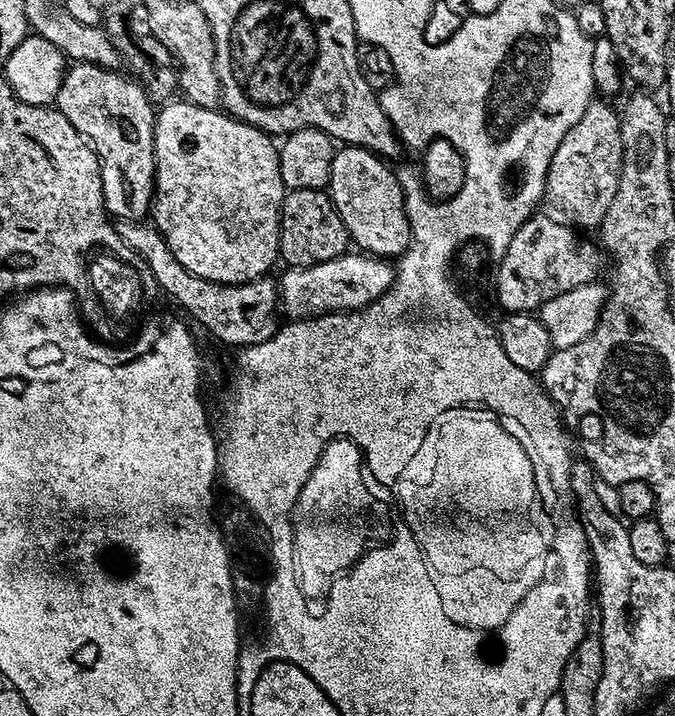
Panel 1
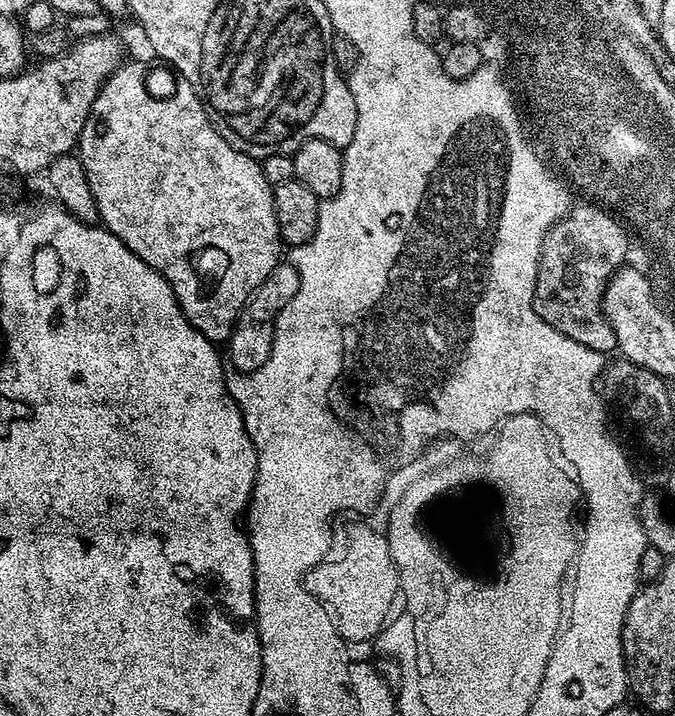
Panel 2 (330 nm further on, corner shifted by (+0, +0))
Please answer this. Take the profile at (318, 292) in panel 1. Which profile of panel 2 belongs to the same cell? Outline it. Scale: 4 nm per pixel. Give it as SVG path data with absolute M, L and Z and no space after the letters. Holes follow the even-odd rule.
M281 262L270 270L270 274L258 286L256 293L248 299L246 305L236 319L236 327L228 335L226 347L228 356L232 359L231 367L238 372L253 372L258 370L270 358L272 349L272 335L276 329L276 319L281 310L298 294L298 270L290 262Z

